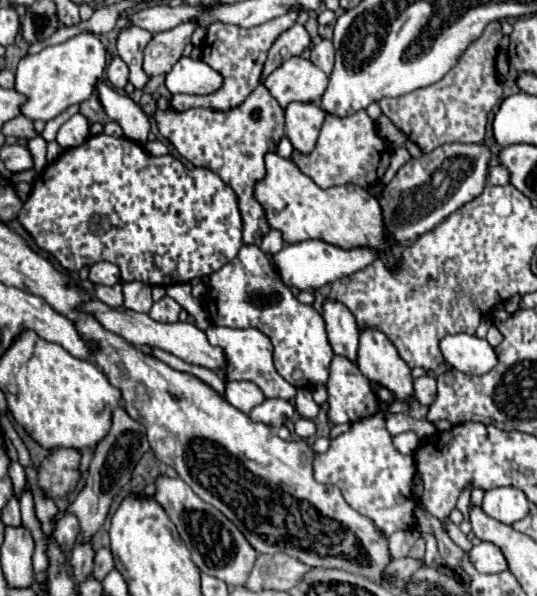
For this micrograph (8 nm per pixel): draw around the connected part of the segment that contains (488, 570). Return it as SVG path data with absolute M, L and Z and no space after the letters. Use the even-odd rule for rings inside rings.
M480 542L474 546L474 568L480 574L498 574L504 572L508 564L498 546L490 542Z

